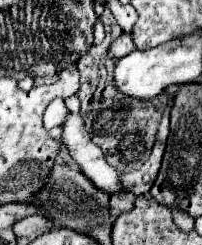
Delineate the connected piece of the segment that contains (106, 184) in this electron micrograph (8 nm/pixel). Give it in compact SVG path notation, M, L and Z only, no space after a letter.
M72 95L64 99L68 115L62 121L62 143L68 147L72 159L80 165L82 173L106 193L122 193L124 187L118 179L118 171L110 167L98 145L92 143L84 129L84 119L80 115L80 97Z

